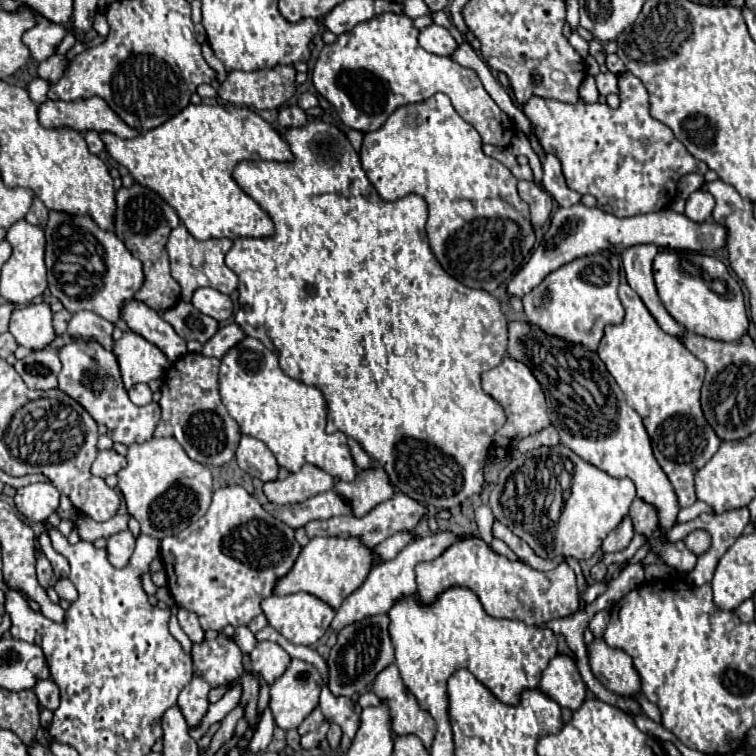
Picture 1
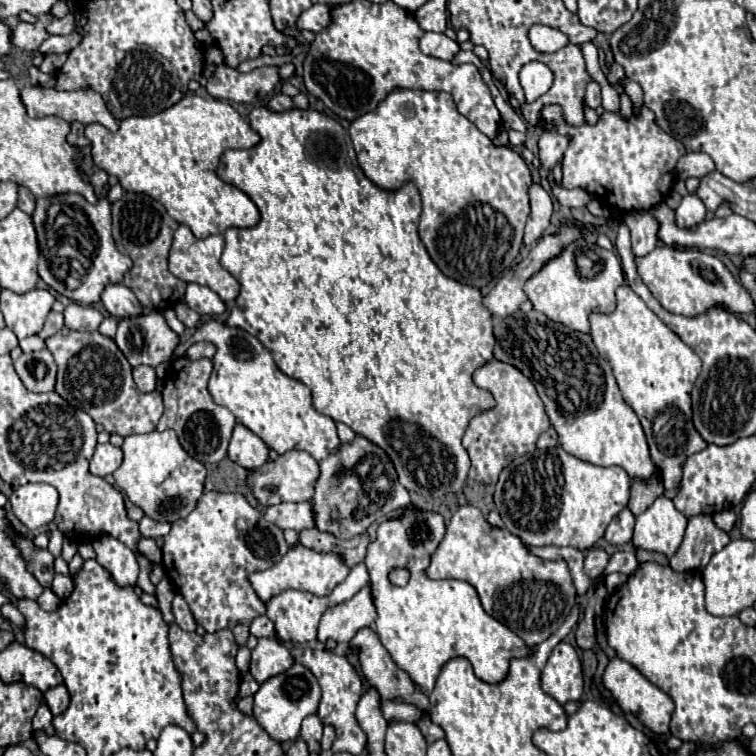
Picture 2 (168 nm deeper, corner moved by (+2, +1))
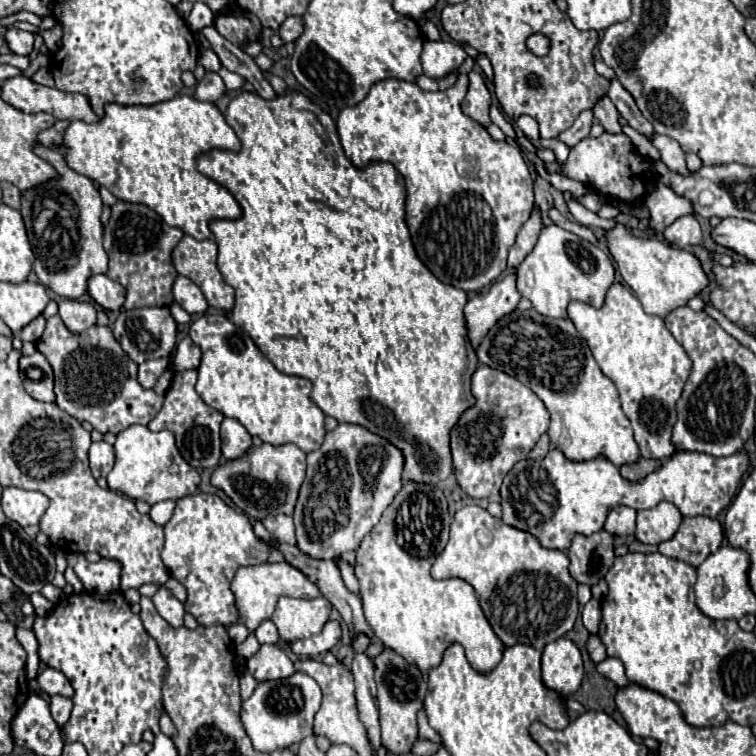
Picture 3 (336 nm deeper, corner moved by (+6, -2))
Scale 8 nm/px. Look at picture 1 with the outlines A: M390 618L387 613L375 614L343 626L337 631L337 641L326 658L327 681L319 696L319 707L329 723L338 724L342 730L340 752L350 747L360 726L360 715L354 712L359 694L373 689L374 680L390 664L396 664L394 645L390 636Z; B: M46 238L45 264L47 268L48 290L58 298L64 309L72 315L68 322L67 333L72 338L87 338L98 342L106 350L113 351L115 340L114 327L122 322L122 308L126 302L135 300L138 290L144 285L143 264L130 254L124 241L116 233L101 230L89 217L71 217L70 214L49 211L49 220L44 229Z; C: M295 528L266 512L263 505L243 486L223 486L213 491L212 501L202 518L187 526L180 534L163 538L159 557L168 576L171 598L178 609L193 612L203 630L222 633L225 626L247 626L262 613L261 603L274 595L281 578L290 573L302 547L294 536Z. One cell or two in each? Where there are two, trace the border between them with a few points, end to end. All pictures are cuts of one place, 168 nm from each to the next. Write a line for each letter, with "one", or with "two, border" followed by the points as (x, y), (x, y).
A: two, border (326, 686), (334, 695), (350, 697), (355, 700)
B: two, border (73, 314), (83, 309), (93, 311), (115, 325)
C: one

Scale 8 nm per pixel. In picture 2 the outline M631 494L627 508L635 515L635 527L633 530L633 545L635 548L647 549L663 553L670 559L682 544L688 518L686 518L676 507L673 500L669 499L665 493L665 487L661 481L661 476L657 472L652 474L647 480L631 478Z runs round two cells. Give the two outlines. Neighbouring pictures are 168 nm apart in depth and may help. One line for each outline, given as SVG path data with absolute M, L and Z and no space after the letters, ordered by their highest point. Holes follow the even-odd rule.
M657 472L652 474L647 480L631 478L630 488L631 494L627 508L635 516L641 515L644 510L652 505L653 501L656 501L656 498L665 493L661 476Z
M660 495L641 515L635 516L633 545L635 548L663 553L671 559L682 544L687 524L688 518L674 507L673 500L667 495Z

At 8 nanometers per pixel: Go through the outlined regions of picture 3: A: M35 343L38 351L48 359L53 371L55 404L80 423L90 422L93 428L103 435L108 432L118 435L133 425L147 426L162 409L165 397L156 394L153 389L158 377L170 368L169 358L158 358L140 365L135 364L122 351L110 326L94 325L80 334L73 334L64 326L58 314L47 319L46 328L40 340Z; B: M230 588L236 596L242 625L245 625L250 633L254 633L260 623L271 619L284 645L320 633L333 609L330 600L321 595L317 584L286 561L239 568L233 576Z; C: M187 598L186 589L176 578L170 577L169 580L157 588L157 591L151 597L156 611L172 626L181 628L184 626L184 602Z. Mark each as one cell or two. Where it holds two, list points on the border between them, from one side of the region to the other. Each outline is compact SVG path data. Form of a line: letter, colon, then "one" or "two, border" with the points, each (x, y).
A: two, border (138, 365), (136, 371), (137, 381), (143, 387), (152, 389)
B: two, border (320, 595), (312, 598), (292, 597), (289, 595), (281, 596), (275, 603), (271, 618)
C: two, border (162, 585), (173, 593), (183, 602)

